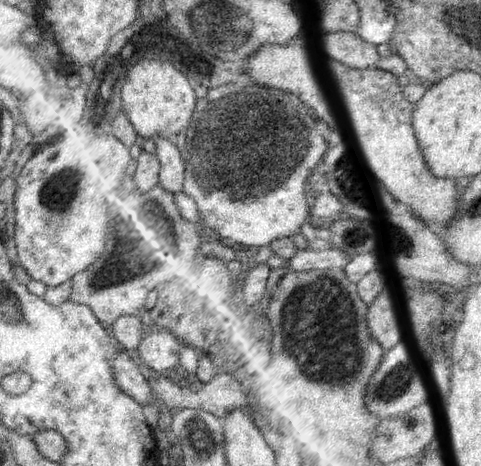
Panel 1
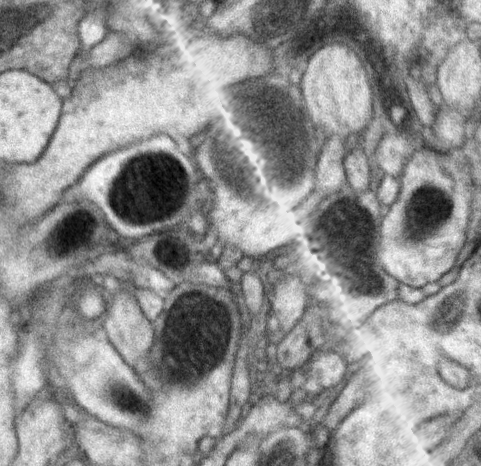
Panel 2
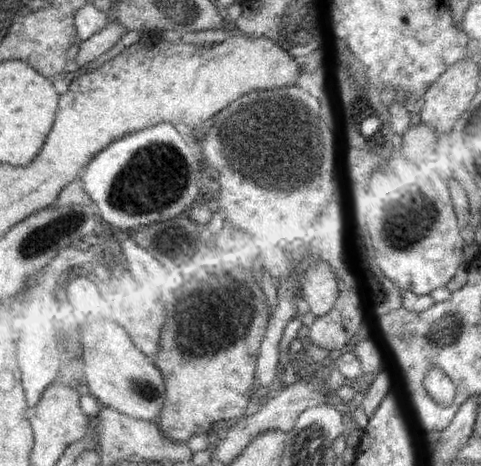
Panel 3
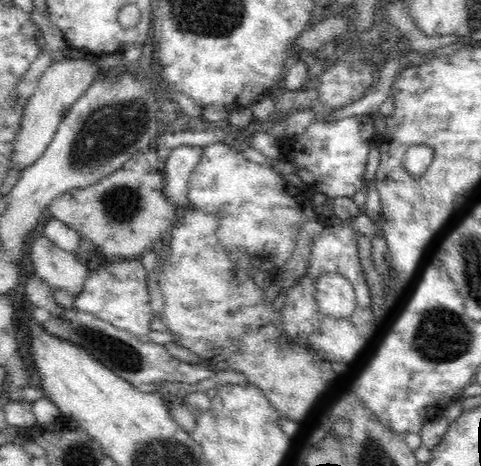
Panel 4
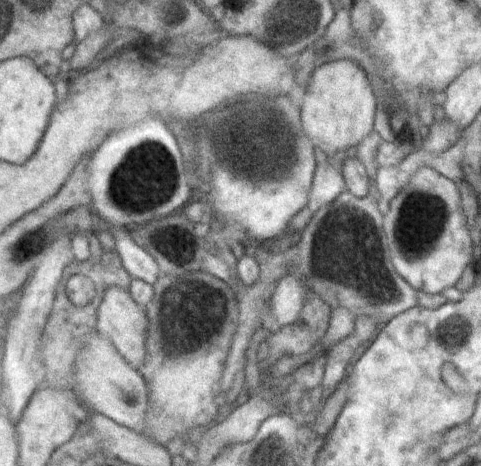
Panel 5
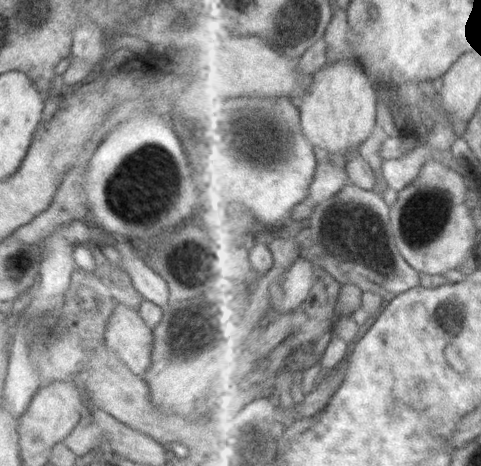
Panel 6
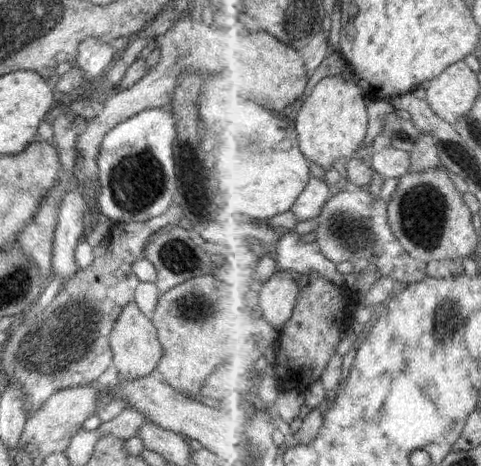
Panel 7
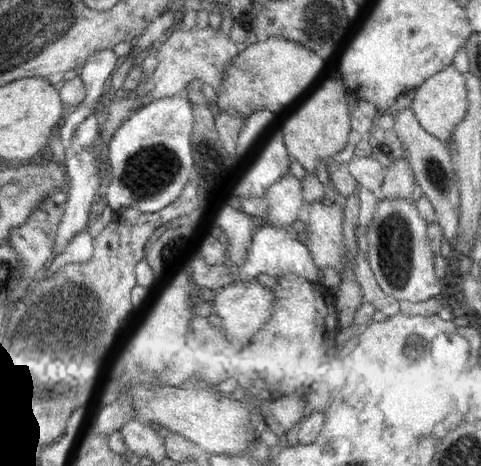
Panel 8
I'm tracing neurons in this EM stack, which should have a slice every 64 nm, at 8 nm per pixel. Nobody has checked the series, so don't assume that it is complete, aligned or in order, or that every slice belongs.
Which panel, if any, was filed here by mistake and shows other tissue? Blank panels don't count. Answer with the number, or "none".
4

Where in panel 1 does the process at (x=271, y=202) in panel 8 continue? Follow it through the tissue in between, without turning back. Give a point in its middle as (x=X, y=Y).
(x=170, y=167)

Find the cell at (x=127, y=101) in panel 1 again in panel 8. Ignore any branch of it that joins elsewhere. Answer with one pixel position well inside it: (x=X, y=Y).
(x=316, y=118)

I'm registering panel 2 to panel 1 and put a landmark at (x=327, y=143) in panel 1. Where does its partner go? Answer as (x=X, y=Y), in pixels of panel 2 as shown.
(x=192, y=153)

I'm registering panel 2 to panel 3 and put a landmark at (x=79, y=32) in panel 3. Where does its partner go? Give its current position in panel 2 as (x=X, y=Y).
(x=81, y=44)

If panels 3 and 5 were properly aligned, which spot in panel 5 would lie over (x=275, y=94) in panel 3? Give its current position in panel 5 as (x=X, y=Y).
(x=258, y=96)

